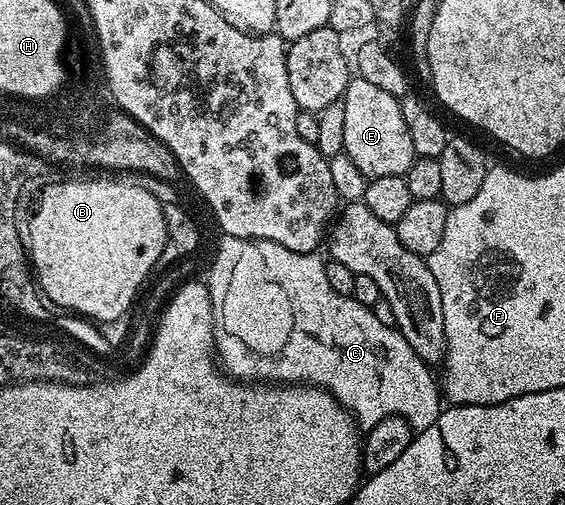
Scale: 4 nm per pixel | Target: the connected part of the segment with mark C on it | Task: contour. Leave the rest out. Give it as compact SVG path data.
M224 235L221 238L220 248L216 251L216 260L212 263L212 268L208 271L206 286L210 297L212 298L212 318L215 326L218 328L218 355L222 360L222 367L225 372L233 379L248 381L252 378L259 379L262 377L272 385L311 385L322 387L329 391L341 405L352 414L353 419L361 428L367 429L382 421L384 417L397 415L405 418L412 427L413 432L425 431L438 421L442 410L442 391L438 386L438 379L432 376L432 371L427 367L425 360L402 337L395 326L383 323L375 314L377 313L371 307L364 307L357 299L351 295L339 295L330 289L330 281L326 281L326 269L324 268L325 260L319 259L319 254L303 255L297 251L286 249L274 241L265 239L239 239L233 235Z

